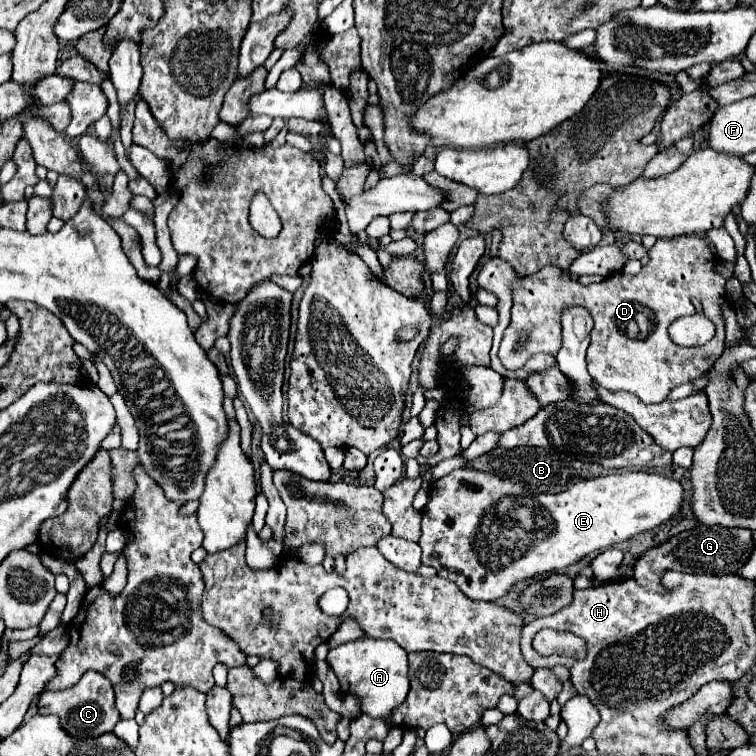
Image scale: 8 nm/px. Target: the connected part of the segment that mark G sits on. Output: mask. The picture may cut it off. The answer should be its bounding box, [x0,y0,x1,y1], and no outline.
[634,525,752,593]

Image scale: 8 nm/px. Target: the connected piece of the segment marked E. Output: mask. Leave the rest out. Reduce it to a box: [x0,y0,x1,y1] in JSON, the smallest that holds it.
[418,467,682,601]

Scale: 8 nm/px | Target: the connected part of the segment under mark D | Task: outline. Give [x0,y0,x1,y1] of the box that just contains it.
[500,235,726,405]

